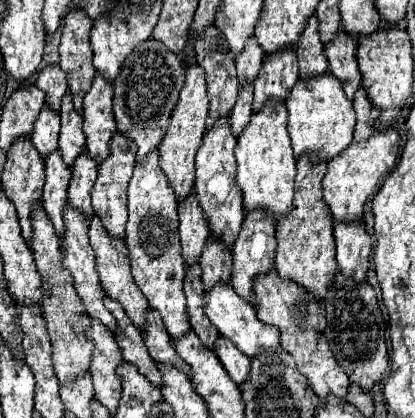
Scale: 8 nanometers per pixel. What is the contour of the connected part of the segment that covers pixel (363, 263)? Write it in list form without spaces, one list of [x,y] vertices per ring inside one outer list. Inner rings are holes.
[[[336,222],[334,238],[336,238],[336,260],[340,272],[344,272],[344,276],[352,276],[354,280],[362,282],[370,268],[370,252],[372,252],[372,240],[364,230],[364,224]]]

